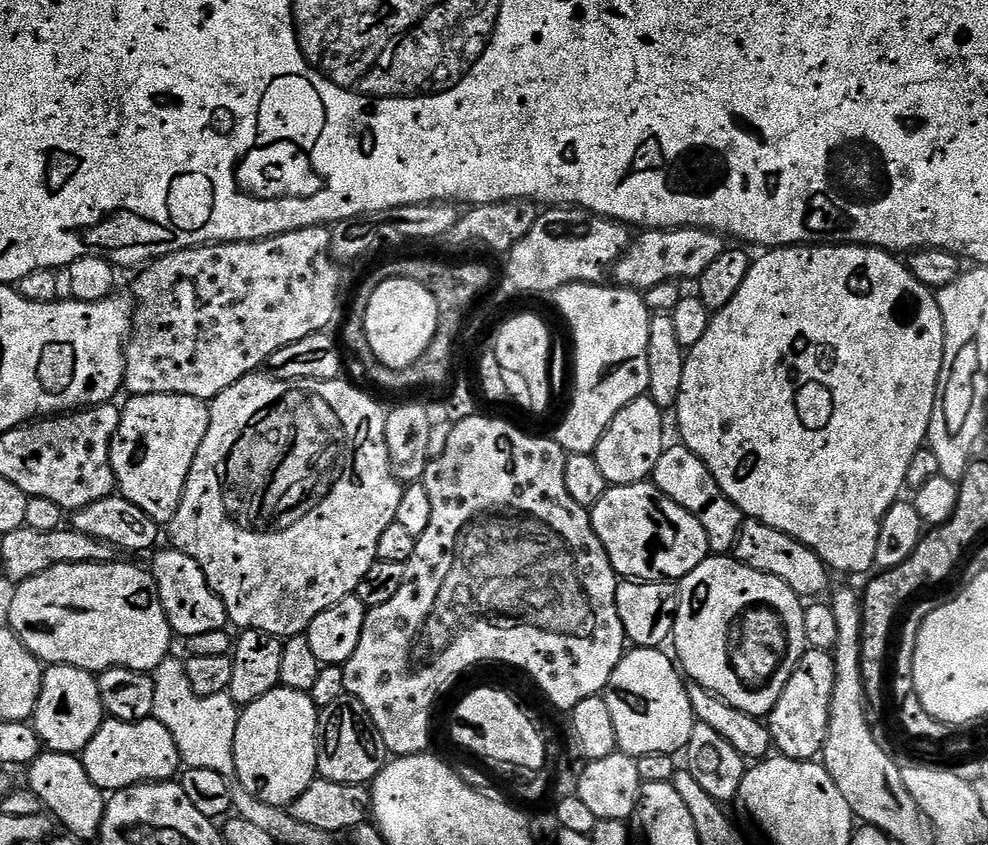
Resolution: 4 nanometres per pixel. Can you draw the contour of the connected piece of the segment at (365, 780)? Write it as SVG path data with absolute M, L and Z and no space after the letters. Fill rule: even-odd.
M347 694L319 709L320 735L316 737L316 770L319 779L343 784L371 785L390 759L386 742L374 726L374 718L360 700Z

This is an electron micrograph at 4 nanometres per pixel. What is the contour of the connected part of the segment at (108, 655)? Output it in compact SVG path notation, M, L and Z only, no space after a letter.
M116 563L63 564L62 566L54 566L34 578L24 580L21 584L15 585L14 591L16 593L13 594L12 601L8 604L7 627L11 628L14 635L26 646L26 650L30 650L30 654L34 654L37 660L48 666L65 664L66 666L81 668L93 674L105 672L108 668L129 668L130 670L138 670L139 672L147 672L149 674L155 672L157 668L167 661L164 659L167 658L168 651L172 648L172 640L174 641L172 627L168 625L168 619L162 610L162 602L156 589L156 579L152 577L152 573L147 567L139 568L136 564Z

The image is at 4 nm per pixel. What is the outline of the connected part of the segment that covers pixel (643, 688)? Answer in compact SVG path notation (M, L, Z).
M633 647L625 651L610 678L606 699L614 717L616 746L628 756L676 754L688 747L694 723L692 703L673 657L668 656L660 648Z

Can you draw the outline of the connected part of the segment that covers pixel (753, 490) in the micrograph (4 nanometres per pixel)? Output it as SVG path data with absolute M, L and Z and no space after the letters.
M797 244L795 248L773 248L760 254L760 257L753 259L748 266L748 273L742 282L742 287L738 289L738 294L722 306L722 310L714 313L710 326L706 326L706 334L698 342L698 346L687 349L684 369L682 370L682 390L676 399L674 415L676 424L680 427L679 439L685 448L689 448L714 474L714 482L722 486L726 498L738 506L745 517L750 520L757 520L774 530L782 530L782 534L792 536L799 544L804 544L810 550L814 550L820 555L821 560L828 565L829 569L840 572L864 572L876 563L876 551L878 550L878 530L886 510L901 499L905 491L906 470L910 470L910 462L914 459L914 454L918 454L920 448L925 447L928 438L928 427L932 421L932 415L938 410L938 397L942 391L940 387L940 375L942 374L942 362L944 361L944 323L942 322L942 310L936 301L936 292L931 288L922 286L918 278L908 268L903 259L897 258L893 253L883 252L880 248L867 248L861 244L821 244L813 246L811 244Z

